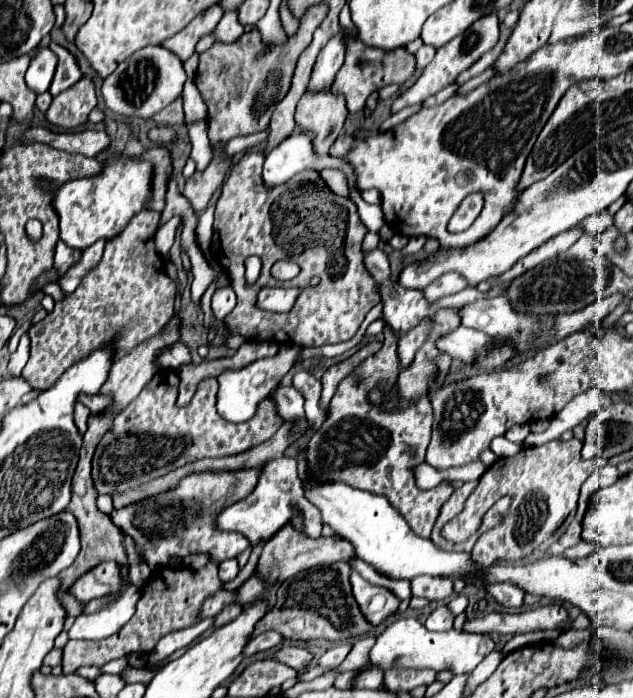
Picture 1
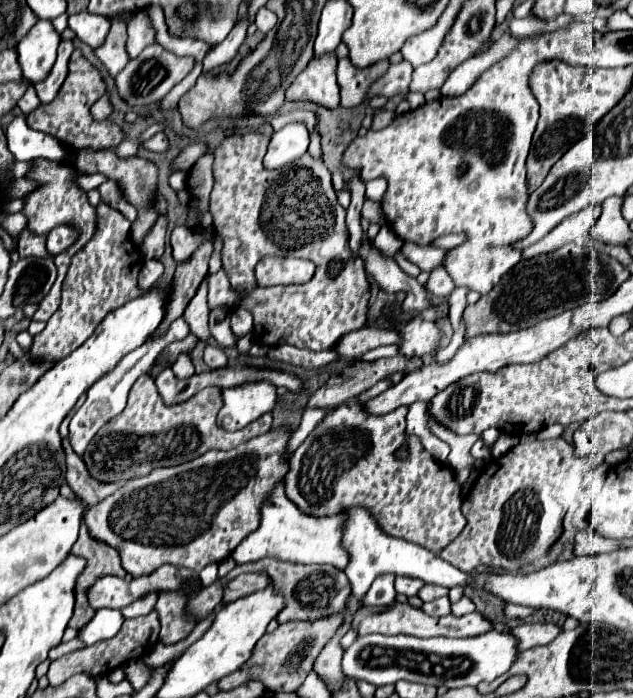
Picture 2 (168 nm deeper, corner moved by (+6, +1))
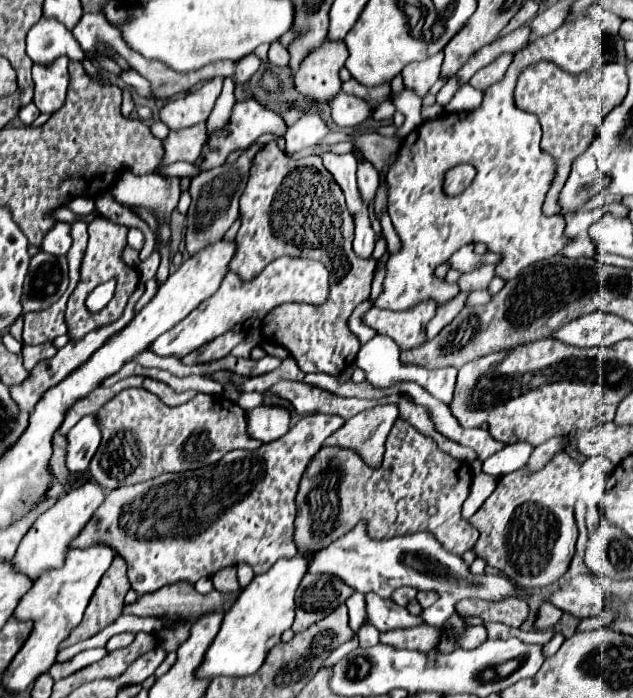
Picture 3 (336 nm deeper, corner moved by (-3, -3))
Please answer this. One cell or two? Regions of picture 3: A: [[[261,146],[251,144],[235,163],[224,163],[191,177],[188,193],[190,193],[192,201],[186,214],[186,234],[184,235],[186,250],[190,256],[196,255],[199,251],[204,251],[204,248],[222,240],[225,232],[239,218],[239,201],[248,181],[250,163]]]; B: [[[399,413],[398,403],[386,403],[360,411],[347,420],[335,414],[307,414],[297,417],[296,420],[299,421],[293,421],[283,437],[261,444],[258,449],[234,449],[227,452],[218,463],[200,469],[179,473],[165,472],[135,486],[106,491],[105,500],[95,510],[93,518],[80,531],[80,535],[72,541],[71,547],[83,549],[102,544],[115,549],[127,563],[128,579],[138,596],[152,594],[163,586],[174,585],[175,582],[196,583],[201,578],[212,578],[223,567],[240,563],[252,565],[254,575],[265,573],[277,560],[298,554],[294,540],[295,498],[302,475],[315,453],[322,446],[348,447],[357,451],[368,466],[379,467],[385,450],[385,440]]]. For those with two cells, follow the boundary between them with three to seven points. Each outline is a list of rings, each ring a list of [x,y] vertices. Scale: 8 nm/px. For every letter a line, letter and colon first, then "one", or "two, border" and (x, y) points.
A: one
B: two, border (346, 420), (323, 442), (324, 445)

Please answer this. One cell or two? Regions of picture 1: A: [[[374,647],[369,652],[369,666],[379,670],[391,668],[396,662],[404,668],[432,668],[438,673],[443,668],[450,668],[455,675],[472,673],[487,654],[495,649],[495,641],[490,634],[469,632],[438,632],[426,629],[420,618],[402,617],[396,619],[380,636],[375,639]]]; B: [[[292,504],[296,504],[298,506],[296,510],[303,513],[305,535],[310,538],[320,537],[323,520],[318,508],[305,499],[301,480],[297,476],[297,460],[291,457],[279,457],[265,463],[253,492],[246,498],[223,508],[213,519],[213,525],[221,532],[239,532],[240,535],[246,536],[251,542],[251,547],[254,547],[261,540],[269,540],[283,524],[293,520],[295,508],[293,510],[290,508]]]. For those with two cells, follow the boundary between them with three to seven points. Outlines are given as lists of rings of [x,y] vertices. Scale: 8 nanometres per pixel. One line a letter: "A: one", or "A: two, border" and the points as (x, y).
A: one
B: one

